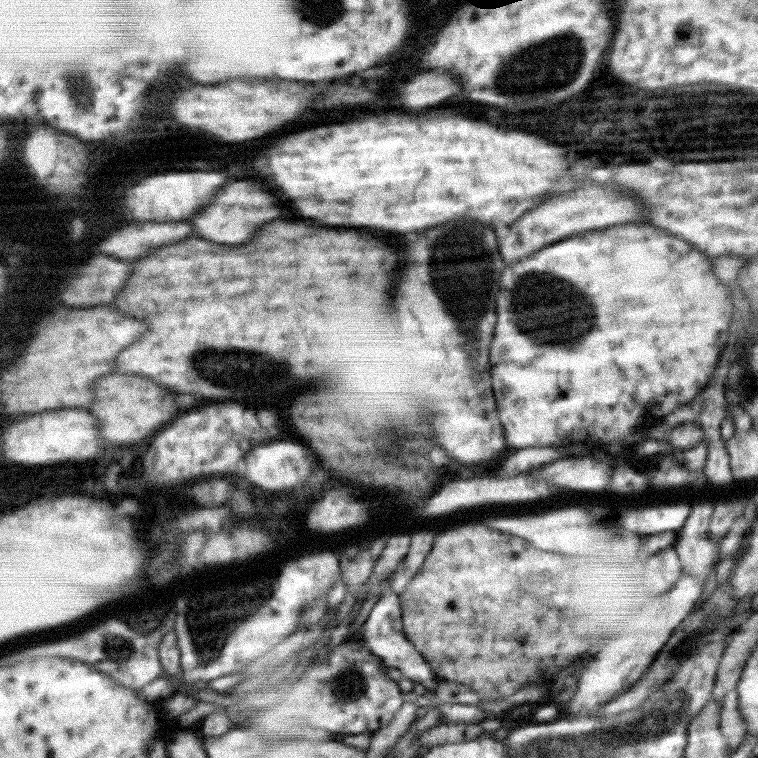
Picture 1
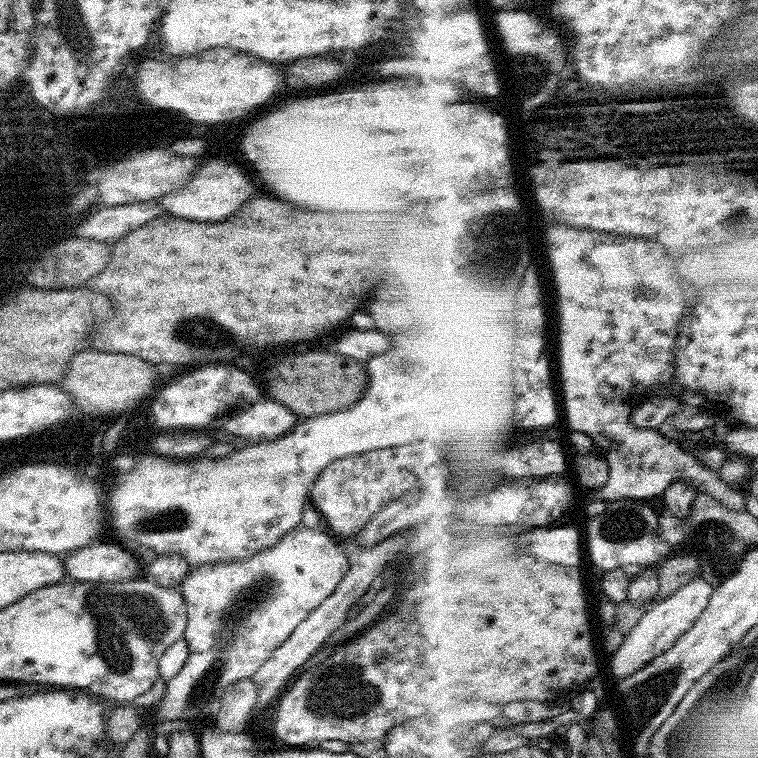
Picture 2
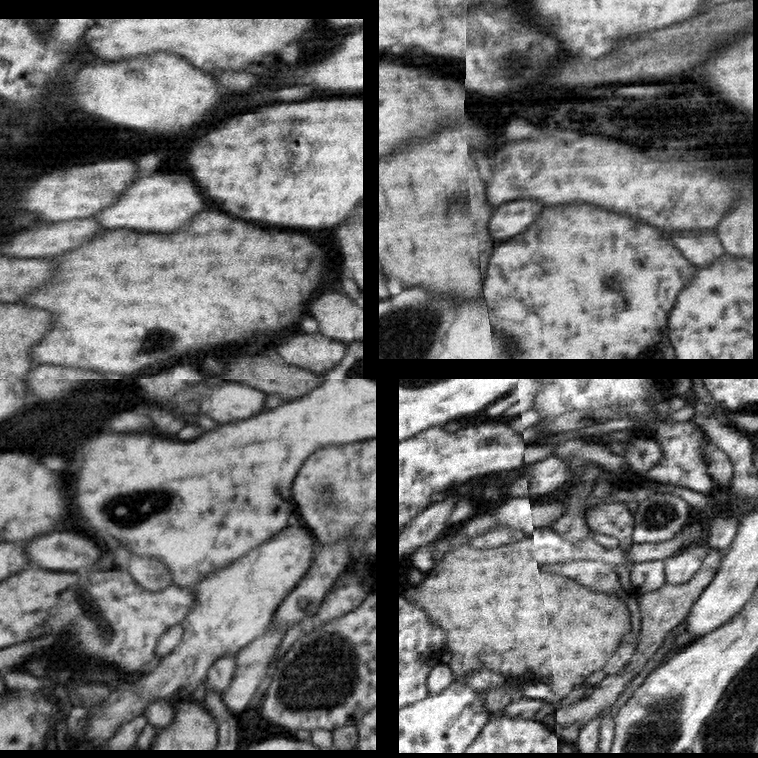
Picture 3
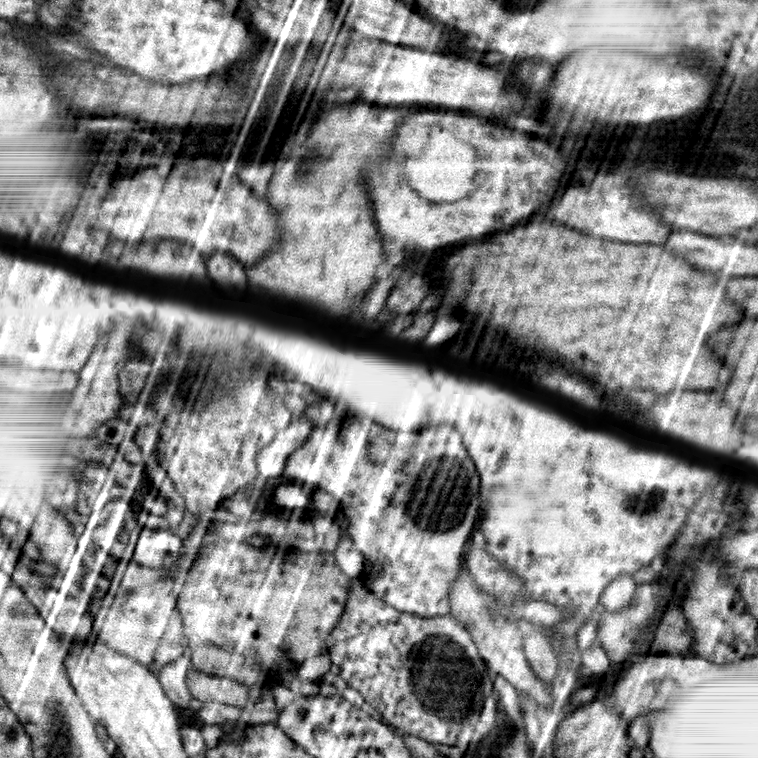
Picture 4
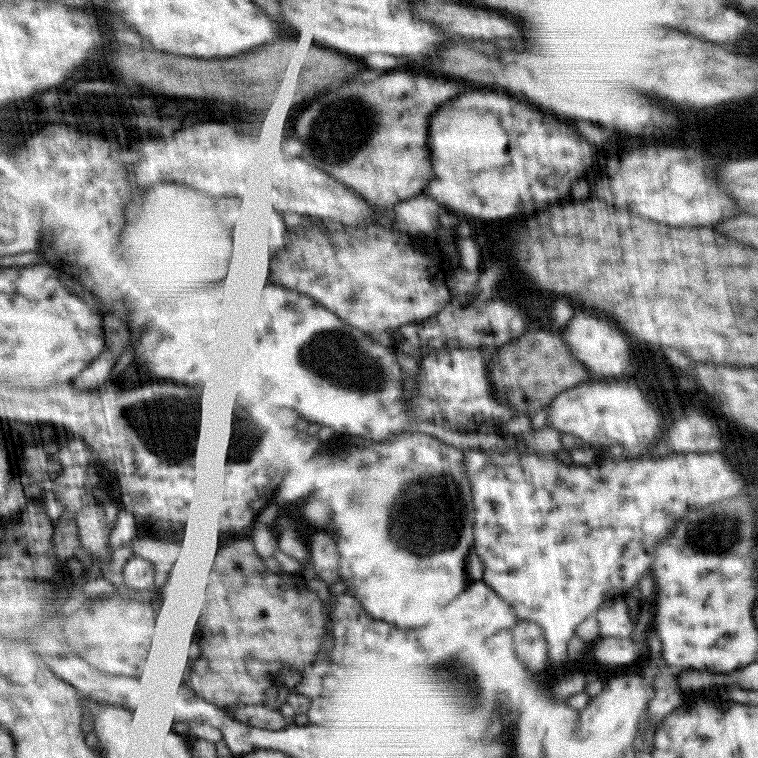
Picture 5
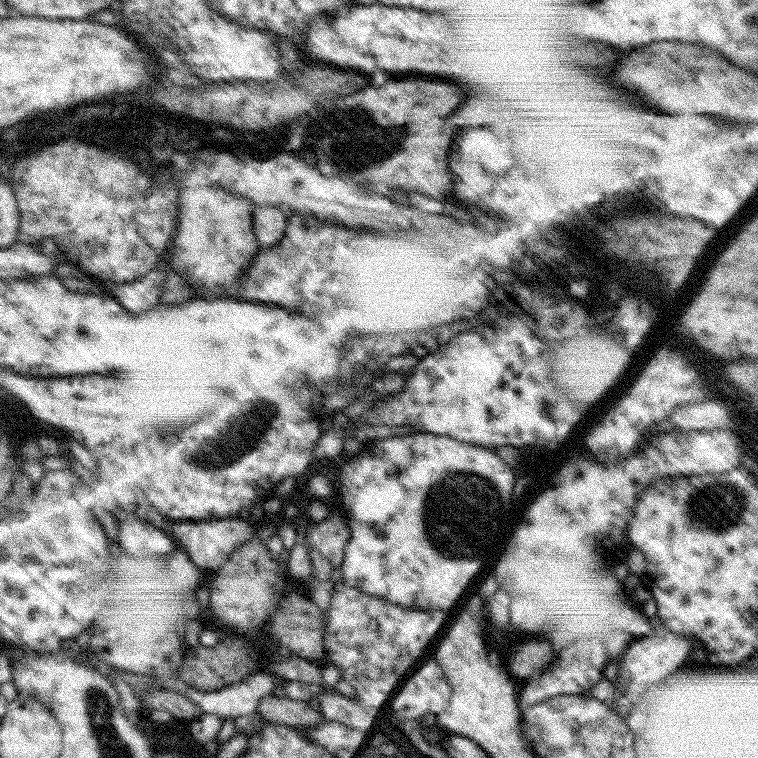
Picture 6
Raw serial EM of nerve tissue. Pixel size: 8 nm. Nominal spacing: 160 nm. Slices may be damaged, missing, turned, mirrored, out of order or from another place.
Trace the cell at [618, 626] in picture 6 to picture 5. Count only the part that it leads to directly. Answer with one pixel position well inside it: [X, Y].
[613, 619]

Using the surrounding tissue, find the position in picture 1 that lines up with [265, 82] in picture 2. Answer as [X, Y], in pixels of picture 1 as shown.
[252, 100]

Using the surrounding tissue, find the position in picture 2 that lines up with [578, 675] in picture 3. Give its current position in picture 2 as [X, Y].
[583, 668]

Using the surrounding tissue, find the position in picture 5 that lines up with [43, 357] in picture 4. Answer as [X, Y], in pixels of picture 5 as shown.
[25, 384]

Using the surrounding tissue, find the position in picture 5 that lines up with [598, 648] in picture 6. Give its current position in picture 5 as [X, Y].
[597, 664]

